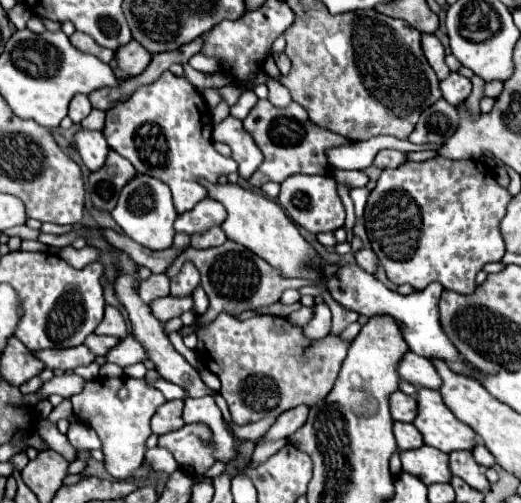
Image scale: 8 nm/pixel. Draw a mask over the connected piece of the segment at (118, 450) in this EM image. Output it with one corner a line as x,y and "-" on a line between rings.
124,375
118,379
94,379
84,387
82,393
70,397
70,401
76,419
86,423
88,427
94,427
94,431
98,433
102,441
106,471
114,479
124,481
144,461
146,439
152,435
150,419
156,409
166,402
165,397
154,387
144,385
142,379

